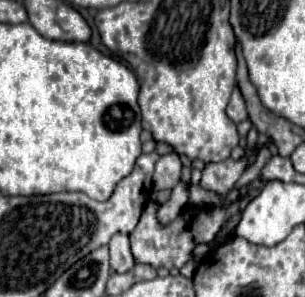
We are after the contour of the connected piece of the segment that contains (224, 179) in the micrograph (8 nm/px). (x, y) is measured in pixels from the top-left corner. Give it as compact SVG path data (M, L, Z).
M246 156L242 160L228 158L226 162L206 164L206 168L202 172L200 186L206 190L214 190L222 198L226 198L226 194L234 188L236 180L242 176L244 170L246 170Z

